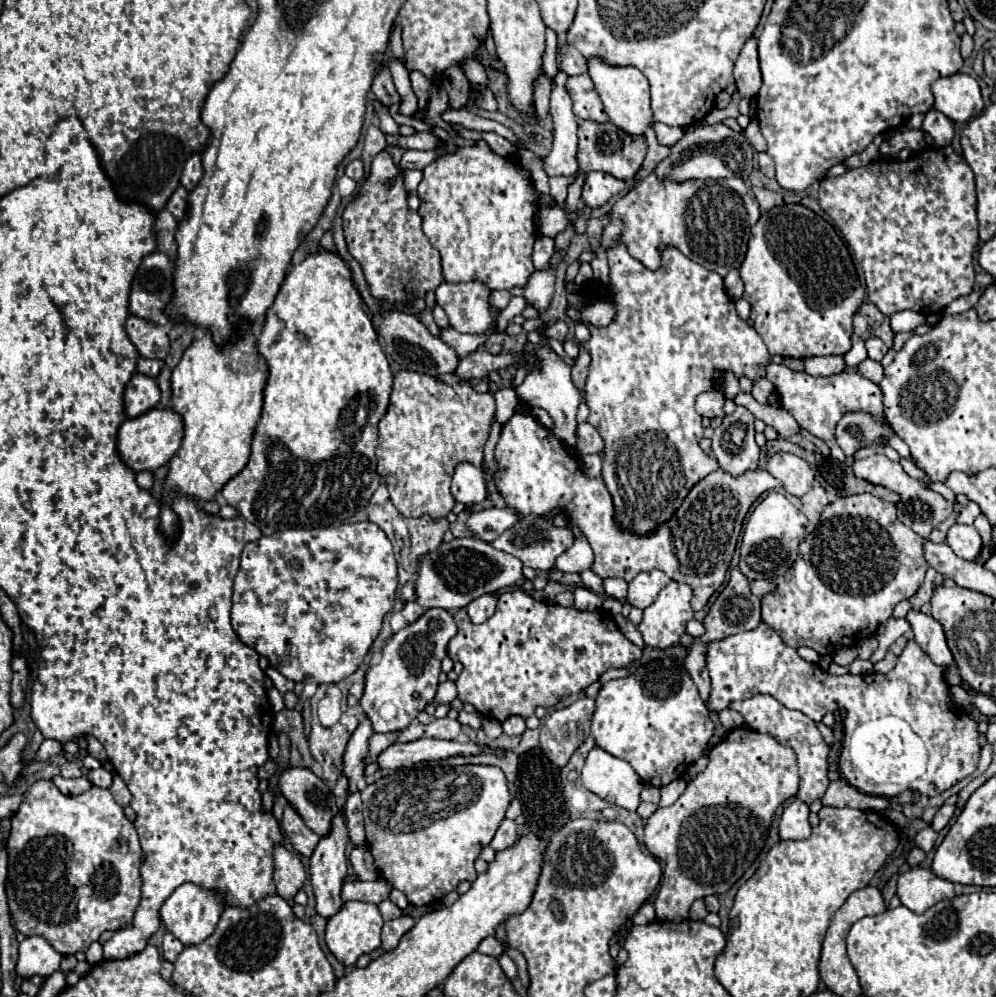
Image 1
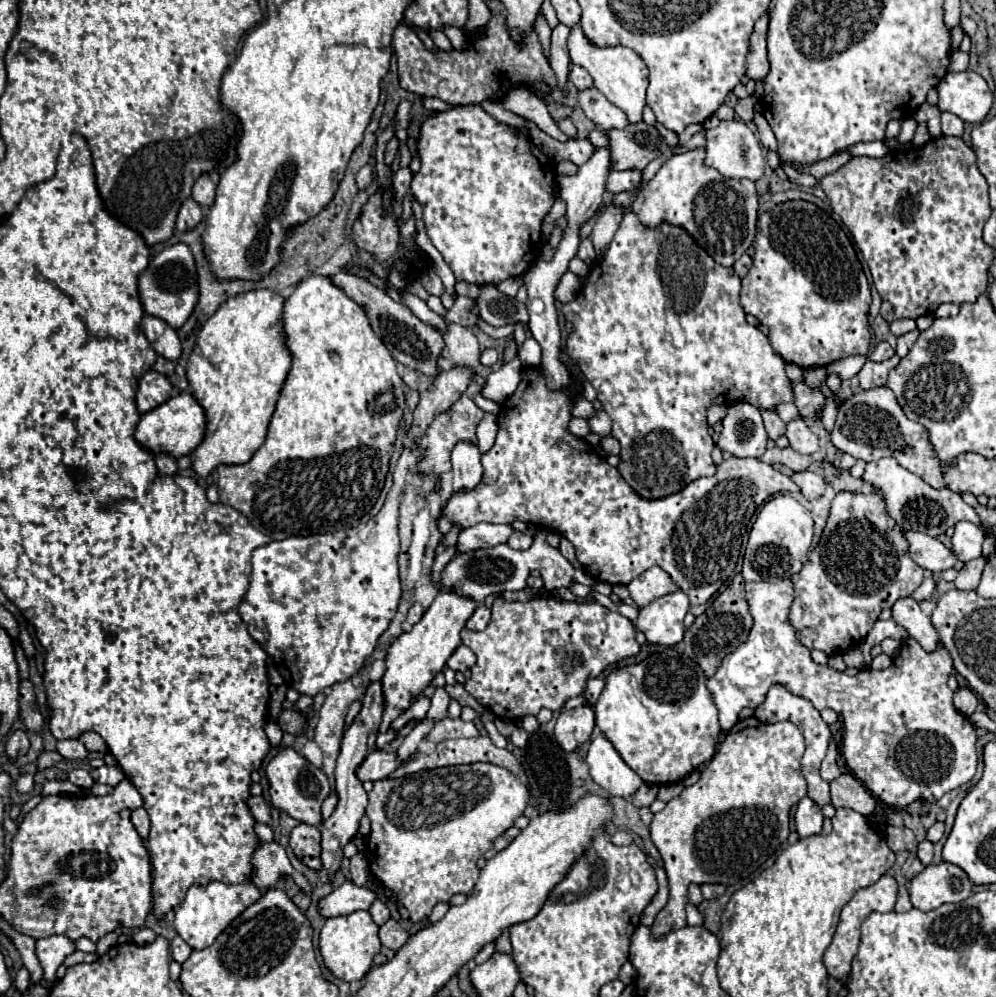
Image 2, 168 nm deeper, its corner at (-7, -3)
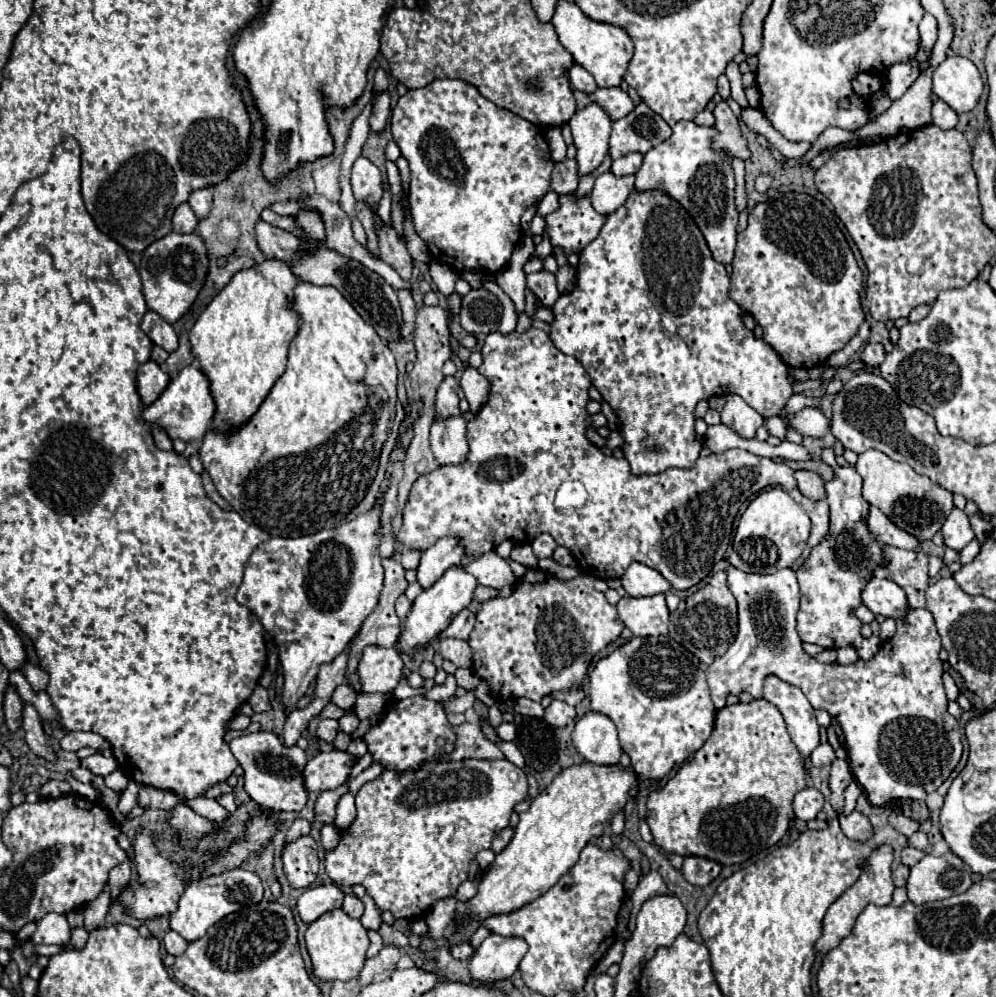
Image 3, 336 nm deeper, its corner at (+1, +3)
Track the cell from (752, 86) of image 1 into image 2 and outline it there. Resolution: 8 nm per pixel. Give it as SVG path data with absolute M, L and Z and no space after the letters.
M764 14L752 32L750 38L750 52L746 62L746 76L762 82L768 74L768 58L766 58L766 32L768 32L768 14Z

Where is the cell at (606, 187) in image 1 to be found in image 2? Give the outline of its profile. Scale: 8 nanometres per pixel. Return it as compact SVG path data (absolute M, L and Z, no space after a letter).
M624 170L624 172L610 172L606 180L606 190L610 194L620 194L620 192L630 192L638 186L642 174L638 170Z

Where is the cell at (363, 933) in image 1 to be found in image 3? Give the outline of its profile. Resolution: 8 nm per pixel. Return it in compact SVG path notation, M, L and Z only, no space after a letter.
M332 910L320 916L316 922L312 922L306 930L306 948L312 960L314 976L320 980L352 980L358 976L360 968L366 962L366 950L368 950L368 936L366 928L360 924L360 920L352 920L342 910Z

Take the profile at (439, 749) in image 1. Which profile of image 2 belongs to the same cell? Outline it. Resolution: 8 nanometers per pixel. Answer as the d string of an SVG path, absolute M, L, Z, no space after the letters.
M374 750L368 754L368 758L360 764L360 780L382 780L388 778L392 772L396 772L400 766L404 766L408 760L400 760L396 752L386 750Z

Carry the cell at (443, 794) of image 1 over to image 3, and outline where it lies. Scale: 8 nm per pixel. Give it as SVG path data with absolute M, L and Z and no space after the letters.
M442 760L442 762L434 762L434 764L426 764L422 766L420 770L412 770L412 772L404 772L400 776L396 776L396 772L388 772L384 770L380 774L380 778L372 780L372 782L366 782L360 792L356 794L356 820L344 828L340 832L340 840L338 840L338 846L334 850L326 850L326 856L324 856L324 868L326 868L326 874L330 876L330 880L338 886L364 886L368 896L372 896L372 900L376 902L376 906L380 908L380 912L392 912L394 918L424 918L426 912L430 910L430 906L442 898L448 898L448 896L454 896L456 894L456 888L468 878L468 866L470 862L474 860L474 856L484 850L484 848L490 848L492 844L492 838L504 830L510 822L510 814L514 810L514 806L518 802L522 802L528 794L528 782L526 782L526 774L524 770L520 770L518 766L514 766L510 760L460 760L460 762L454 762L454 760Z

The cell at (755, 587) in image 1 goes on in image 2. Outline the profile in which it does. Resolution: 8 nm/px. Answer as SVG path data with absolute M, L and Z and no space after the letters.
M782 580L776 584L772 582L746 584L746 600L754 616L754 626L750 630L750 636L744 644L740 644L734 652L730 652L722 660L722 666L706 684L718 708L722 730L730 730L736 724L736 714L742 708L746 706L756 708L758 704L764 702L766 692L774 684L782 684L788 692L808 698L818 711L830 708L844 716L842 756L848 768L852 770L852 774L882 802L896 808L904 808L914 800L932 802L942 798L946 792L972 780L978 766L978 752L976 752L978 736L972 722L962 712L958 712L952 704L954 692L946 686L946 682L948 676L954 672L954 664L948 650L940 648L938 652L928 654L914 638L908 638L902 642L900 654L892 660L892 666L888 666L886 670L880 672L864 670L858 676L848 676L834 668L812 662L810 650L798 642L796 632L788 622L792 594L794 590L790 580Z

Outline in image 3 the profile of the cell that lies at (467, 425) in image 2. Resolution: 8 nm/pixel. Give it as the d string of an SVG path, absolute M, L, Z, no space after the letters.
M446 376L440 386L438 386L438 394L436 394L436 410L440 412L440 416L458 416L462 414L458 408L458 382L454 380L454 376Z

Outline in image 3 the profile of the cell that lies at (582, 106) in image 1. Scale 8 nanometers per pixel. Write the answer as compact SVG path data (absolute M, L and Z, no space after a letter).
M616 86L616 88L598 88L594 94L590 94L590 100L600 100L600 104L604 104L604 108L608 108L608 112L614 120L624 118L626 114L630 114L634 110L632 98L620 86Z

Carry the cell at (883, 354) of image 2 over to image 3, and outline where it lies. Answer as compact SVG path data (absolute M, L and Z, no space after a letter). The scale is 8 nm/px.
M868 342L862 350L862 362L868 366L880 366L884 360L884 348L878 342Z

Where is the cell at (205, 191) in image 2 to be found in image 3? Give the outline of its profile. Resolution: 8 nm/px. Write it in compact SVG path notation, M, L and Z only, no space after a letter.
M204 188L204 190L192 192L188 204L190 204L190 208L194 210L194 214L196 214L198 220L206 218L208 212L210 212L210 208L212 208L212 190L210 190L210 188Z

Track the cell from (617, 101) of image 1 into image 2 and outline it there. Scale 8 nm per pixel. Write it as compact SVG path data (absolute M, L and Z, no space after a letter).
M574 26L568 36L568 52L572 58L572 64L584 66L590 76L594 78L594 86L614 104L618 106L626 116L630 124L642 122L642 112L646 106L646 88L648 88L648 68L644 66L642 58L624 46L616 48L596 48L592 46L580 26Z

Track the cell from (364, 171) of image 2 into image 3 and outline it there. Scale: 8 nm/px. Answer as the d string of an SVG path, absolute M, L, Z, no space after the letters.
M360 156L352 166L352 190L358 202L364 202L372 212L378 208L380 198L384 194L382 174L376 164L368 158Z

